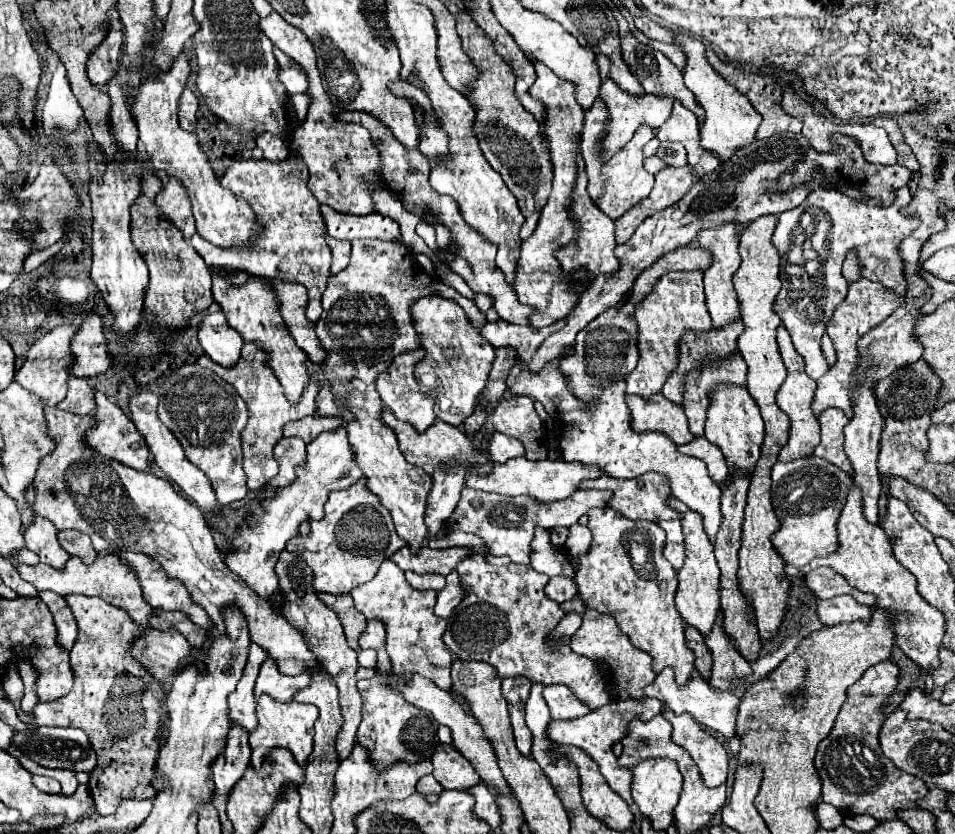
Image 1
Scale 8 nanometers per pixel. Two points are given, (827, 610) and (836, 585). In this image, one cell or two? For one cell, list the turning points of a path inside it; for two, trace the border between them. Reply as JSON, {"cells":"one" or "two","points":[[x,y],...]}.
{"cells":"two","points":[[818,600],[851,595],[861,605],[872,608]]}

